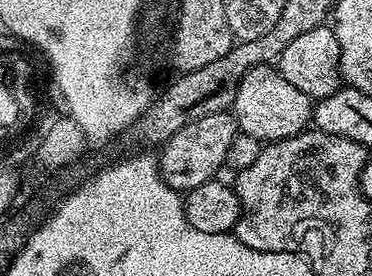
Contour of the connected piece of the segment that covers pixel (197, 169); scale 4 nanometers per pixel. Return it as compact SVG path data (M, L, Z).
M220 111L207 117L199 117L192 120L179 133L172 135L160 148L159 154L159 174L168 187L174 187L178 193L188 193L195 190L199 185L203 185L208 179L218 178L219 172L225 167L227 148L231 141L239 134L239 128L229 111Z

